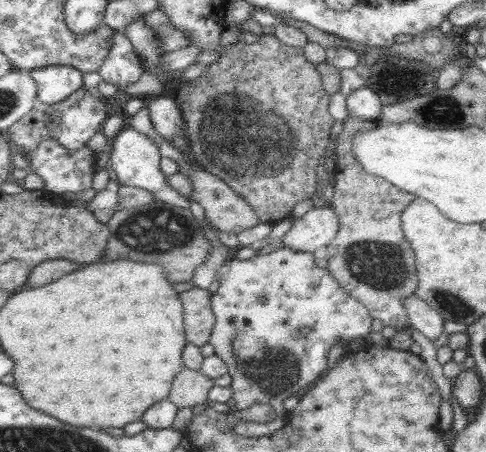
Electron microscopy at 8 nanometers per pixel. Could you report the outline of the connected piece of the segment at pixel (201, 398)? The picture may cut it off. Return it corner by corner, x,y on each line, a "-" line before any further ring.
186,367
178,377
172,390
172,402
180,408
193,408
197,404
210,404
210,392
214,383
201,371

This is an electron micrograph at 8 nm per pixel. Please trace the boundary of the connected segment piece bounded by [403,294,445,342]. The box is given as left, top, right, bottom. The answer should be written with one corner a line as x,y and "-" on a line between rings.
418,295
407,296
403,305
410,318
411,326
421,332
428,340
435,342
444,333
445,321

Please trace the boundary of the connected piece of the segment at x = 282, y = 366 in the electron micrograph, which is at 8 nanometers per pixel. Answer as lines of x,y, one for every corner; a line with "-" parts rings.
280,247
248,260
230,258
217,268
215,280
220,286
211,296
216,328
209,344
215,349
214,355
228,367
234,404
238,410
253,404
270,404
279,425
287,413
284,400
300,397
326,372
332,346
339,344
347,348
350,341
365,340
373,332
373,319
365,305
342,289
327,268
318,266
310,252

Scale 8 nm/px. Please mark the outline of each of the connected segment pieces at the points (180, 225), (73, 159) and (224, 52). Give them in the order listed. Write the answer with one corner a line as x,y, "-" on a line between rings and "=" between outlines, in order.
155,200
146,206
128,209
119,208
108,222
113,232
109,242
109,249
100,261
130,258
140,262
160,264
165,268
167,277
175,283
191,282
196,267
199,267
209,255
211,244
203,233
201,223
195,220
191,208
180,208
169,202
=
45,140
36,150
25,156
32,164
32,170
46,182
46,190
61,196
64,192
84,192
94,186
94,164
96,153
87,145
82,150
70,150
59,140
=
262,34
260,37
244,38
232,46
222,47
219,50
219,57
210,63
205,73
196,79
187,80
182,84
181,90
176,95
177,100
183,108
187,120
187,136
190,139
191,156
202,168
210,171
213,175
223,179
225,183
236,194
242,196
245,201
255,210
257,217
262,223
275,223
278,220
290,219
291,212
297,202
309,198
315,198
315,190
318,177
316,168
324,157
329,135
335,120
328,112
329,94
324,90
320,75
315,64
310,63
304,57
303,48
290,46
278,40
274,35

